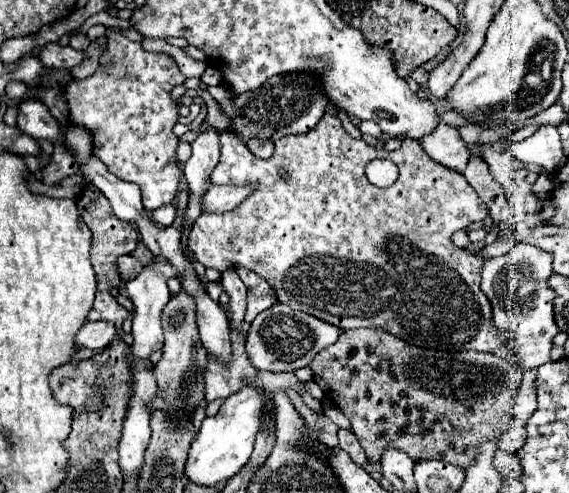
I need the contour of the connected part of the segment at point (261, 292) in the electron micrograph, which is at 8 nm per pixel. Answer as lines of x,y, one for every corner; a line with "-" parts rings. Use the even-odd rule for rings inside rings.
237,268
237,274
241,276
245,288
247,288
247,314
245,314
245,322
251,324
255,320
257,314
261,314
263,310
267,310
269,306
273,306
277,302
277,296
273,294
273,288
259,278
257,274
245,270
245,268

